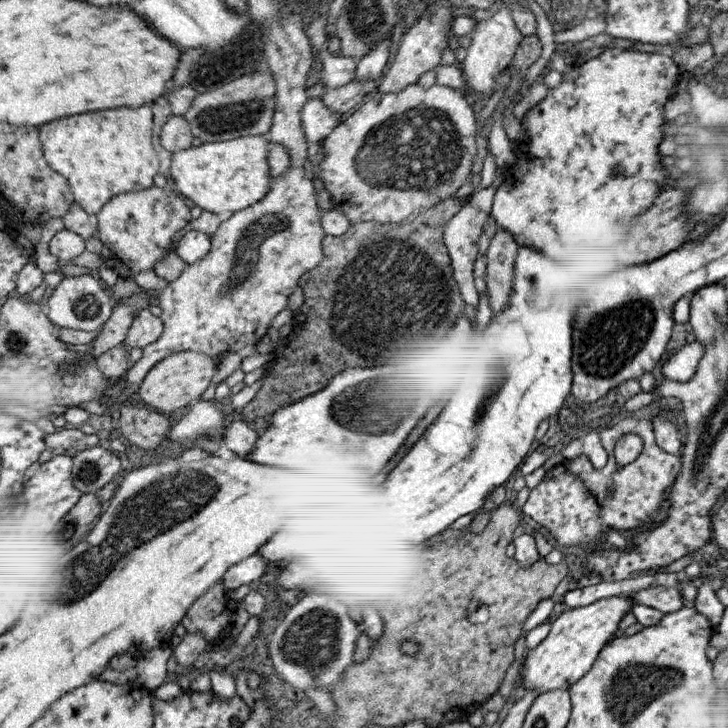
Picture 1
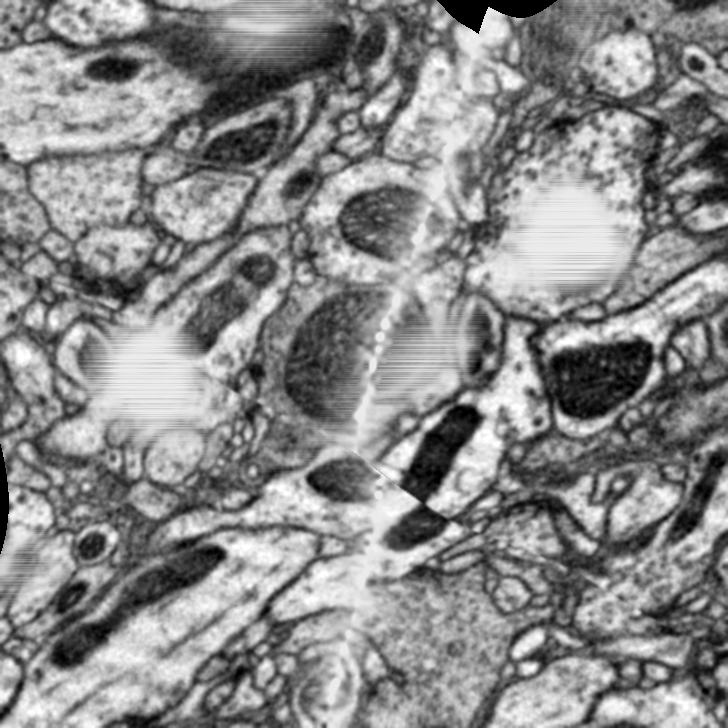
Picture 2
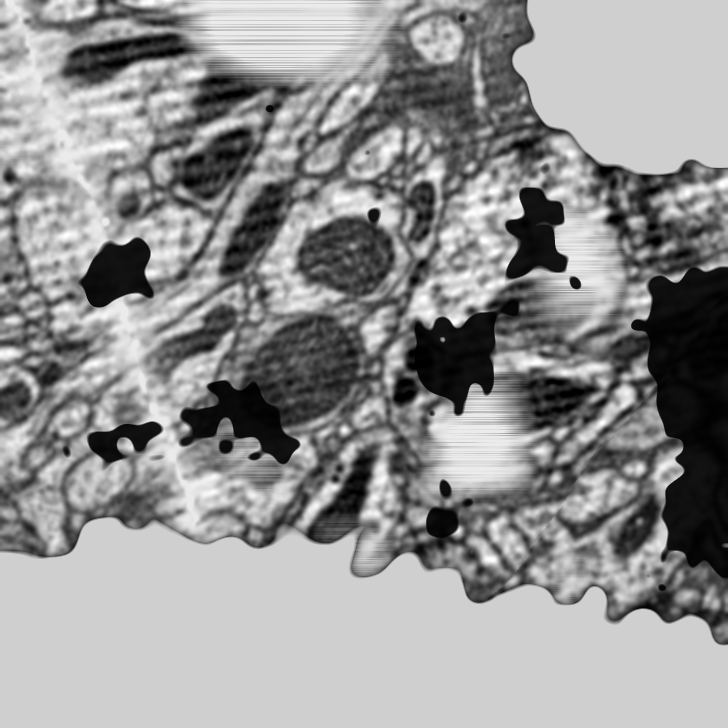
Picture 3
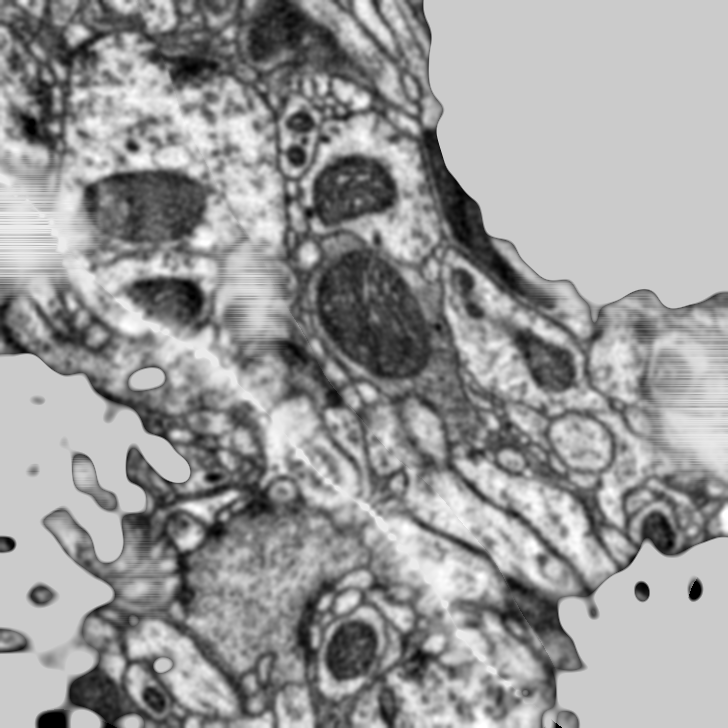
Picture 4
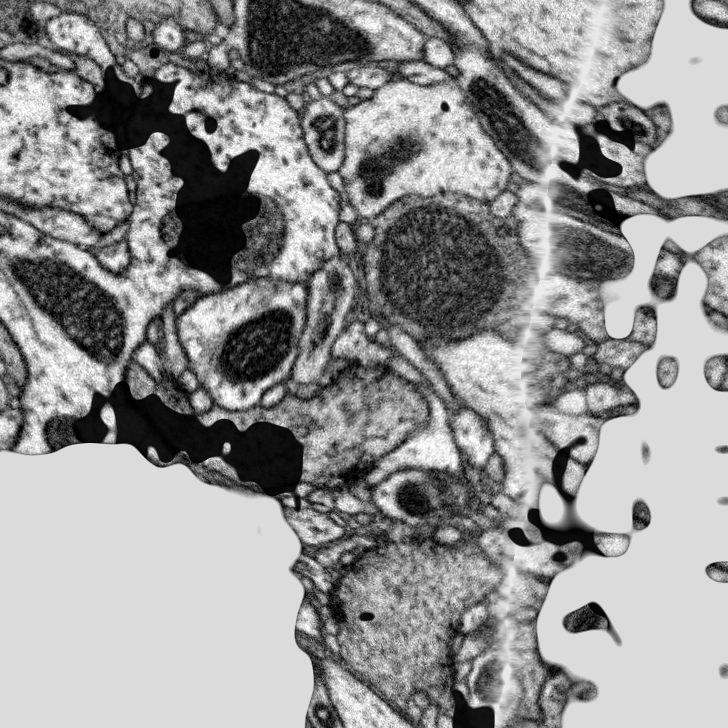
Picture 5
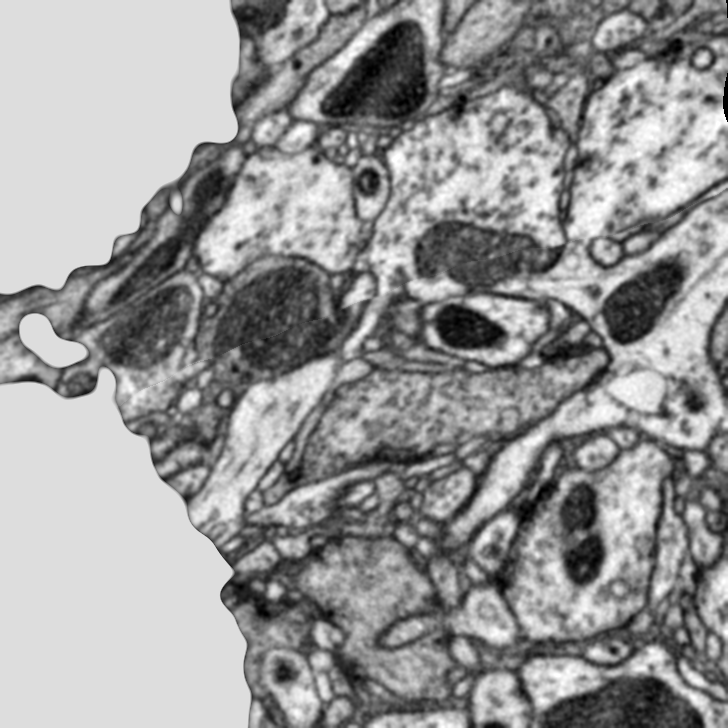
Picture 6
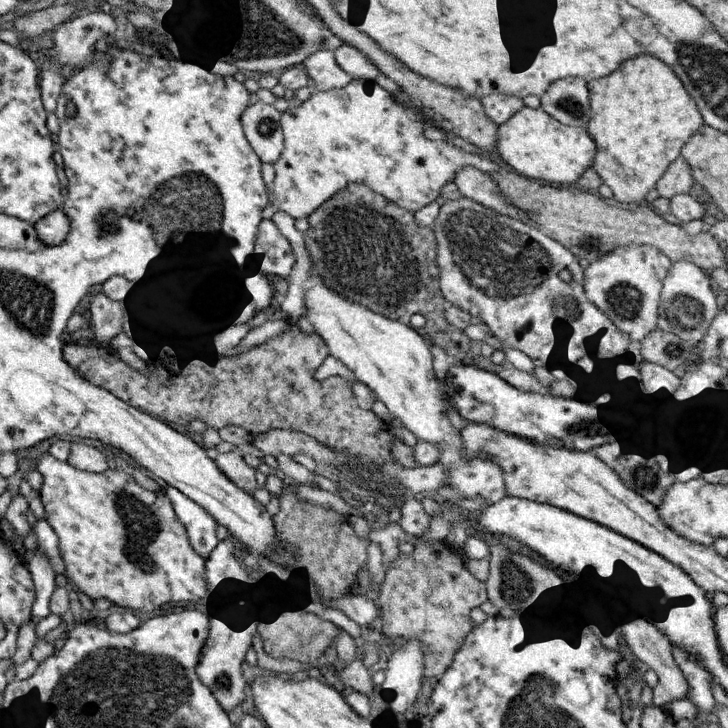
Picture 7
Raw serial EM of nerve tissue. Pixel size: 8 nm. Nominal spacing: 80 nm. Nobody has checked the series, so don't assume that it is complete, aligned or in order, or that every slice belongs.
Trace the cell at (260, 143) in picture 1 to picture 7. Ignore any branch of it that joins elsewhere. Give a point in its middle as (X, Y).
(531, 143)

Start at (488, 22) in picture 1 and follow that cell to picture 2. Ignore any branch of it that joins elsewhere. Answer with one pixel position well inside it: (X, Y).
(462, 150)

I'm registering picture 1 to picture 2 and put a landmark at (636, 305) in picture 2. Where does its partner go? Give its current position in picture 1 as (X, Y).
(656, 259)

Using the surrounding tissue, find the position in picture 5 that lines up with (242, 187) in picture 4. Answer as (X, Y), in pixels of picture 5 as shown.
(285, 188)

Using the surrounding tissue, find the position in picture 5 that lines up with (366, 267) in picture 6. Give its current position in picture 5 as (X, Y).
(339, 220)

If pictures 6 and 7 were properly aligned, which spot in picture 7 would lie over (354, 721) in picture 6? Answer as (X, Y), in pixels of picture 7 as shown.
(350, 695)

